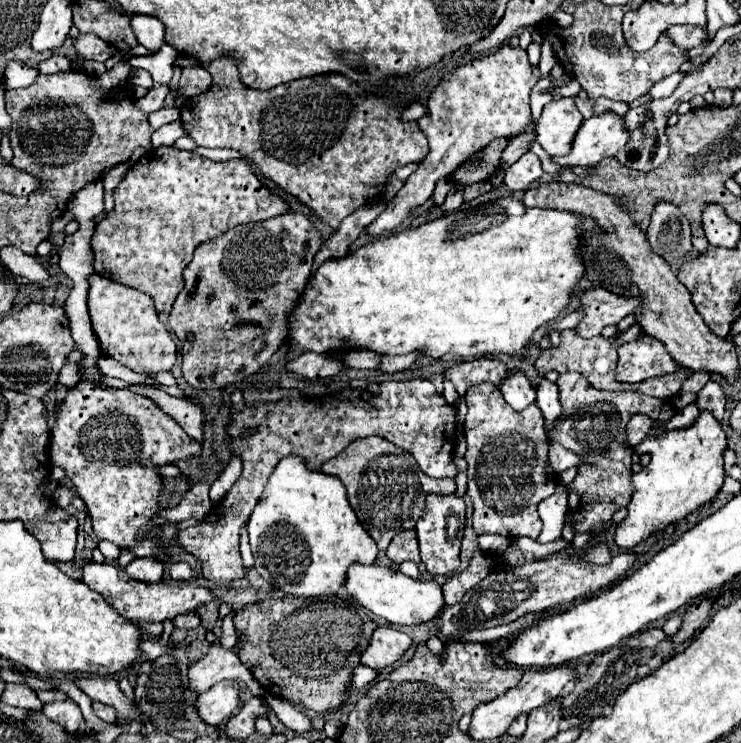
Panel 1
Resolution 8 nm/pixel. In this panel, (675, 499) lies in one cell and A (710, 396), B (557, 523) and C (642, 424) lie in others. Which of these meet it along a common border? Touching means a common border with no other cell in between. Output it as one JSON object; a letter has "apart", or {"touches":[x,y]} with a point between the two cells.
{"A":{"touches":[711,414]},"B":"apart","C":{"touches":[640,442]}}

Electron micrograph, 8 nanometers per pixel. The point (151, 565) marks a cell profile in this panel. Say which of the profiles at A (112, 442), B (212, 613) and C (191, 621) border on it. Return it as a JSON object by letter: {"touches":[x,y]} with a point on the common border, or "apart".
{"A":{"touches":[149,557]},"B":"apart","C":"apart"}

